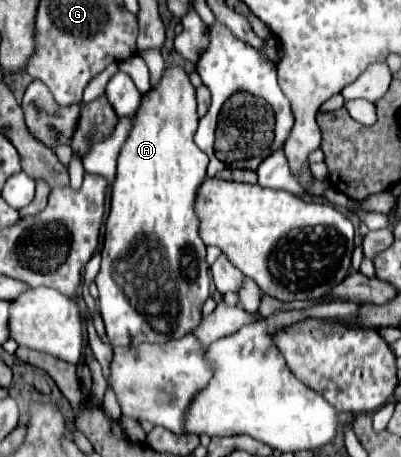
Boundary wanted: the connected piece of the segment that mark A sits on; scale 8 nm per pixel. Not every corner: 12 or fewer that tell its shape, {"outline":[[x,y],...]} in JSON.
{"outline":[[180,67],[118,157],[98,307],[112,347],[182,339],[210,297],[208,157]]}

